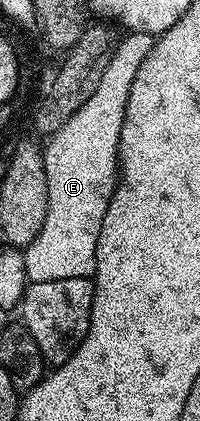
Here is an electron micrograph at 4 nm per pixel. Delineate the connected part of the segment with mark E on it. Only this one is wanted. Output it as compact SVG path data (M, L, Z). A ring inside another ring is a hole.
M130 31L112 48L112 60L102 73L102 82L90 101L47 140L44 152L48 212L38 237L23 248L28 283L58 281L62 277L92 279L96 273L96 246L102 229L102 217L112 200L118 182L120 134L130 85L152 51L153 36Z

